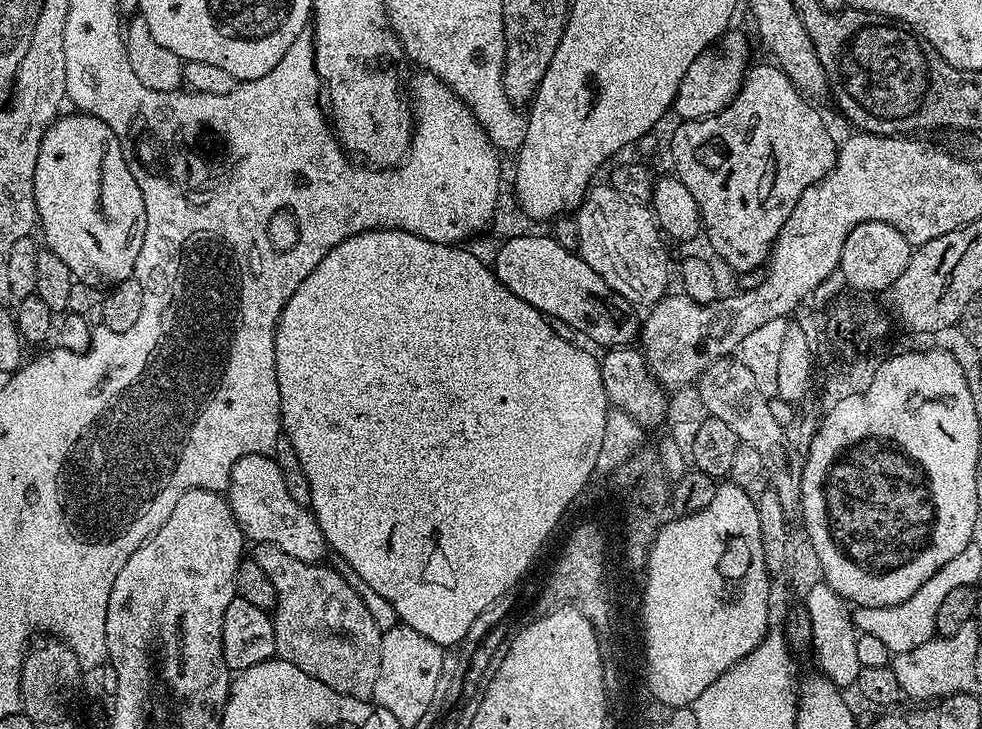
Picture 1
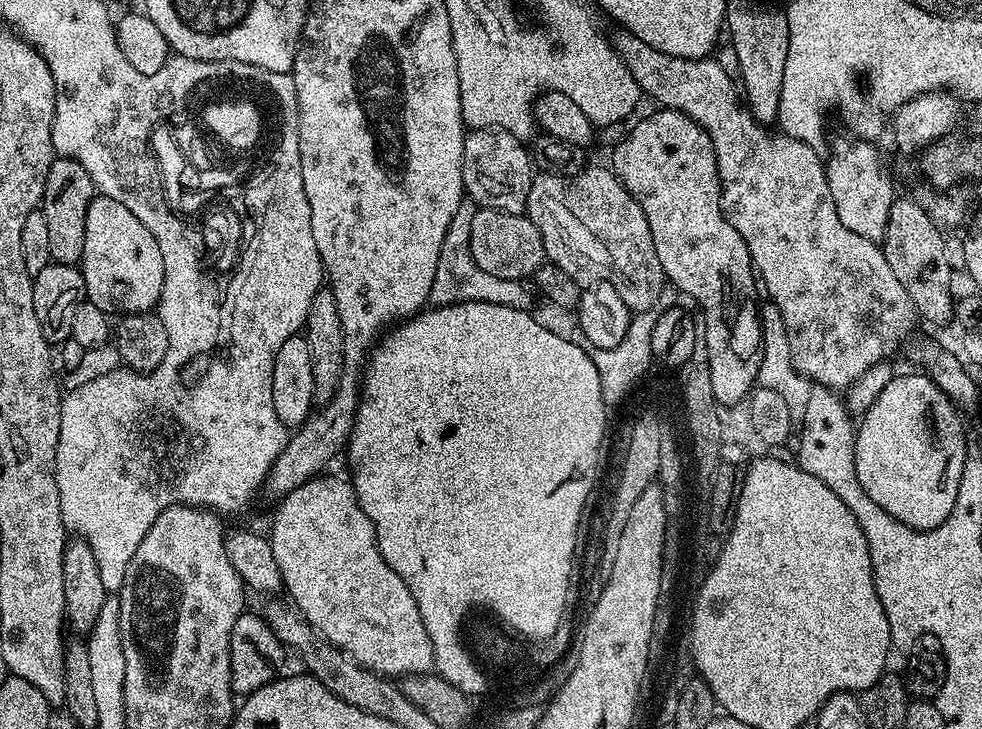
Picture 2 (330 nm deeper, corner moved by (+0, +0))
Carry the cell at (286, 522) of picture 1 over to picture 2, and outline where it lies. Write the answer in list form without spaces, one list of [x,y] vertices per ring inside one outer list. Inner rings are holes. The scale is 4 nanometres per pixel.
[[[321,474],[314,480],[306,481],[302,486],[298,486],[298,490],[289,492],[277,503],[280,505],[277,506],[276,513],[272,516],[270,543],[274,554],[274,562],[278,562],[278,570],[284,579],[283,591],[292,595],[293,601],[291,600],[291,603],[296,611],[311,624],[316,633],[327,640],[328,643],[339,648],[345,656],[351,656],[356,663],[370,669],[371,672],[379,672],[381,676],[389,678],[403,678],[413,676],[419,672],[432,672],[434,668],[434,650],[430,642],[430,634],[426,634],[426,626],[422,626],[422,614],[418,614],[418,602],[414,602],[414,594],[410,594],[406,582],[402,582],[402,578],[398,578],[398,574],[394,574],[394,570],[390,570],[386,558],[380,553],[380,548],[376,544],[374,526],[370,522],[370,518],[366,518],[351,483],[347,479],[339,480],[336,476],[328,475]]]

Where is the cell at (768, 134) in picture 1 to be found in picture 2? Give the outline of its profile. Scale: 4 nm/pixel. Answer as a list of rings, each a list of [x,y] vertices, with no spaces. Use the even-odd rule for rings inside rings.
[[[660,108],[649,116],[644,116],[629,132],[621,139],[620,143],[611,149],[612,161],[610,167],[615,172],[617,178],[624,183],[626,190],[642,206],[642,214],[646,214],[646,222],[650,222],[650,234],[654,238],[654,250],[658,250],[658,262],[662,262],[667,283],[672,284],[680,292],[685,292],[692,300],[700,303],[700,308],[704,311],[704,324],[702,320],[702,344],[708,347],[708,357],[706,363],[712,375],[712,385],[716,395],[716,403],[720,406],[724,404],[743,405],[749,399],[750,393],[756,384],[756,375],[760,369],[760,314],[758,303],[756,304],[756,284],[758,288],[758,276],[752,267],[752,258],[742,234],[732,225],[725,215],[720,200],[720,174],[716,165],[716,150],[712,145],[706,130],[698,122],[694,122],[686,114],[675,112],[672,108]]]

